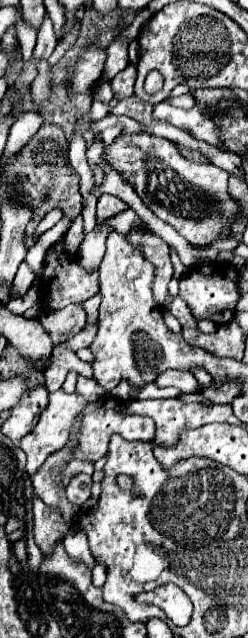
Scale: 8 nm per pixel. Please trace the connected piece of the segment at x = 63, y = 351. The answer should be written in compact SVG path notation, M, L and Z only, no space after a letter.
M67 340L59 342L51 354L51 362L45 370L45 380L47 380L47 390L55 392L61 388L61 384L65 382L65 376L69 372L77 372L77 374L85 374L85 376L93 376L93 370L89 366L89 362L83 362L77 358L77 354L67 346Z

